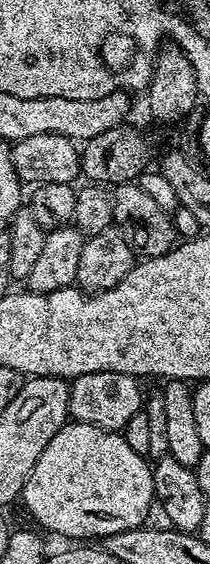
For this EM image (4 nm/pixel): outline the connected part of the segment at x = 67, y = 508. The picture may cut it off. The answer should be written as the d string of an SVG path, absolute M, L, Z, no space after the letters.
M70 420L55 435L55 439L51 439L47 443L47 447L43 451L43 455L39 455L39 459L35 463L35 467L31 471L31 475L25 480L25 485L21 488L20 500L25 501L25 509L42 525L40 528L46 534L58 533L61 537L74 537L74 542L85 543L88 537L98 537L104 539L111 535L119 535L119 531L131 531L132 529L140 529L145 525L145 516L147 515L147 507L151 507L151 503L155 500L152 481L153 470L150 462L144 456L135 451L131 451L131 447L127 447L124 436L120 432L112 429L100 429L94 425L88 425L82 421Z

